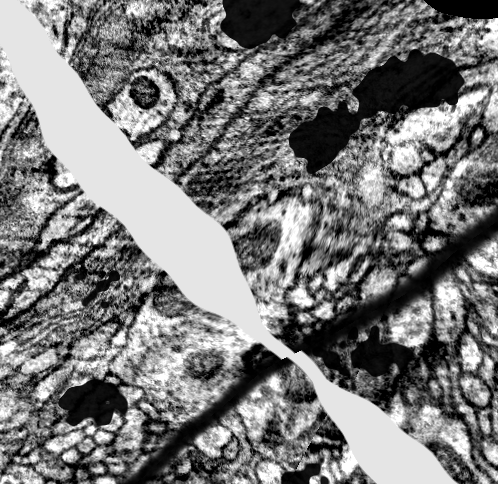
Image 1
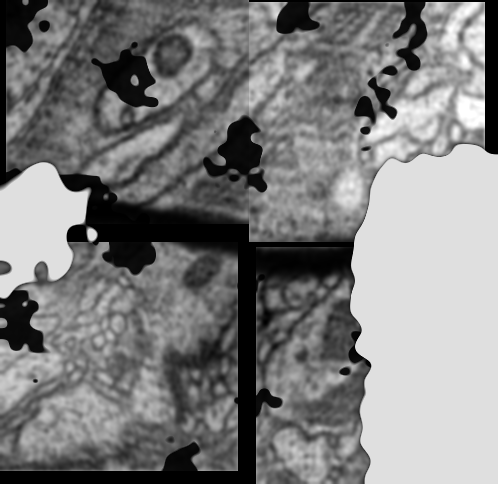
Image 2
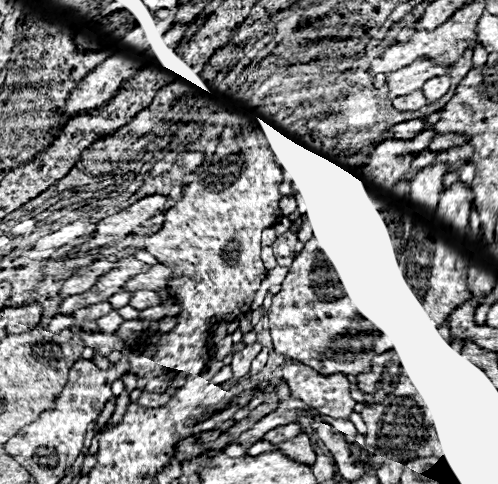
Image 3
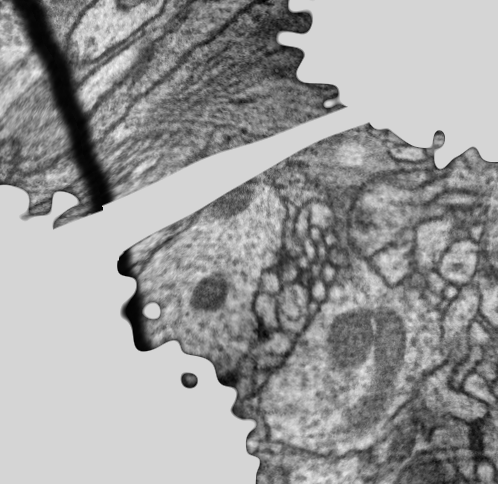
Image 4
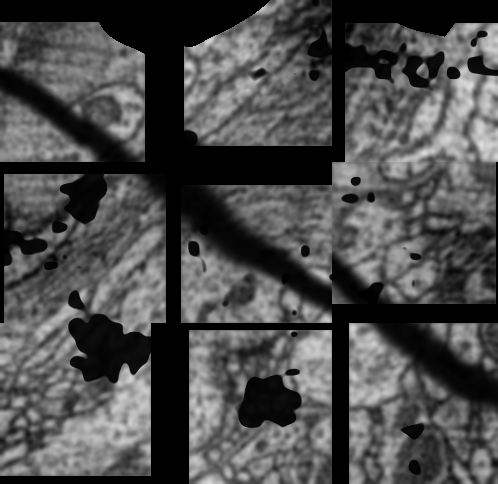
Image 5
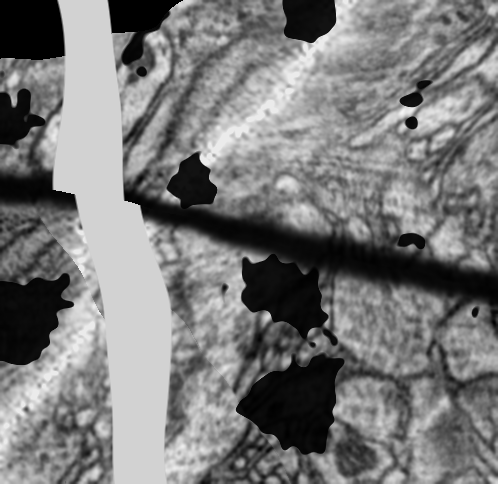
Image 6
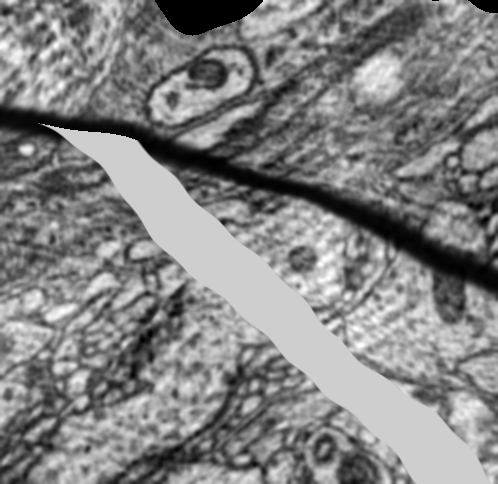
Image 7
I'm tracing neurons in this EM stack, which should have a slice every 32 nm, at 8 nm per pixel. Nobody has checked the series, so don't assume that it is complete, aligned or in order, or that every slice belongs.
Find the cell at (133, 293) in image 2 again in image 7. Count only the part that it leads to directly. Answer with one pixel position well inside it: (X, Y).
(143, 308)

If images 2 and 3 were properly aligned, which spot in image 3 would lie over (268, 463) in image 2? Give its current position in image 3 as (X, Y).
(282, 395)

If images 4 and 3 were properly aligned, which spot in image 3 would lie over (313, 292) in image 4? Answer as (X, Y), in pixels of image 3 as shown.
(301, 234)

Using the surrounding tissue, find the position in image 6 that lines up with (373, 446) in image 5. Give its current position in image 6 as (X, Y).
(399, 427)

